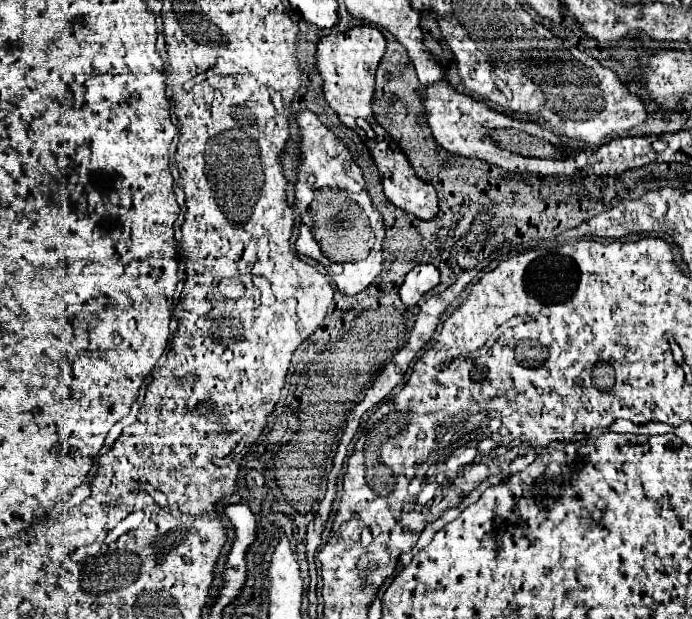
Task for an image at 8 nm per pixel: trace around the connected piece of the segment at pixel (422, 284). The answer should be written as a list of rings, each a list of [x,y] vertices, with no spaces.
[[[419,264],[415,266],[407,276],[405,282],[401,284],[399,296],[403,300],[403,304],[413,306],[419,302],[419,298],[429,292],[431,288],[435,288],[439,284],[439,268],[433,264]]]

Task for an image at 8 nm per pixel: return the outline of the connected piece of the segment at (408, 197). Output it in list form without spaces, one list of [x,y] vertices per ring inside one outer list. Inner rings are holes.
[[[363,138],[369,152],[371,152],[371,158],[379,170],[379,176],[381,176],[381,186],[383,186],[383,194],[385,198],[399,210],[419,218],[419,220],[433,220],[435,214],[437,214],[437,200],[435,200],[435,188],[427,182],[423,182],[421,178],[417,178],[407,162],[405,156],[401,156],[401,150],[397,150],[397,146],[391,142],[391,140],[383,140],[381,144],[377,144],[375,140],[367,140]]]

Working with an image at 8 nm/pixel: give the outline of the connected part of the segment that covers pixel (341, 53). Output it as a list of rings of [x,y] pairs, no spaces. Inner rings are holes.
[[[355,26],[341,34],[323,36],[317,42],[315,68],[323,78],[325,100],[337,112],[339,120],[351,130],[357,128],[357,122],[355,122],[357,118],[373,114],[371,98],[375,88],[375,70],[383,52],[385,52],[385,38],[373,26]]]

